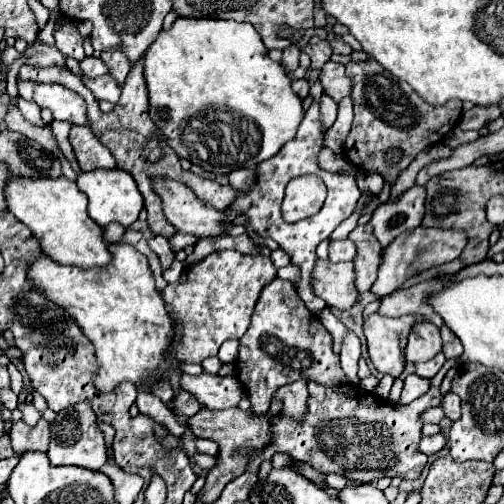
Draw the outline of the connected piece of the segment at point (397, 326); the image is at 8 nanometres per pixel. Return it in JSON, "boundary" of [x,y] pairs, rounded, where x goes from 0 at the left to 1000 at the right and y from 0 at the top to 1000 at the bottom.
{"boundary":[[[734,625],[722,637],[722,665],[730,677],[730,700],[746,736],[762,744],[790,748],[802,732],[802,688],[821,625],[802,625],[790,633]]]}

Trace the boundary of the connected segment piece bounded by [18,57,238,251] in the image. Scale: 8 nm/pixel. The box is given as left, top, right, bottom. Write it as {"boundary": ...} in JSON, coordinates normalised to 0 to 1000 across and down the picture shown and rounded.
{"boundary":[[[286,113],[278,121],[270,121],[270,129],[262,129],[262,137],[246,161],[246,173],[242,173],[242,192],[218,224],[198,224],[198,216],[190,212],[190,192],[183,192],[183,185],[175,185],[171,169],[159,161],[159,153],[151,153],[131,133],[75,137],[75,133],[48,129],[36,145],[36,157],[40,161],[71,161],[71,165],[91,165],[91,161],[95,165],[119,165],[119,169],[127,169],[127,173],[135,173],[135,177],[143,177],[167,192],[167,200],[175,208],[175,236],[183,240],[187,268],[222,300],[222,308],[230,315],[230,331],[254,339],[266,351],[270,367],[286,391],[286,411],[294,419],[294,450],[298,450],[302,466],[329,470],[345,498],[357,498],[373,486],[385,486],[395,474],[377,464],[353,462],[341,450],[341,442],[325,431],[321,399],[317,399],[317,391],[310,391],[310,383],[302,375],[302,359],[310,351],[337,351],[337,355],[349,355],[349,359],[373,367],[397,399],[413,403],[417,411],[429,411],[433,419],[448,415],[464,399],[464,391],[472,387],[472,379],[464,379],[456,367],[433,367],[421,355],[405,355],[405,351],[385,347],[381,339],[365,339],[357,331],[357,315],[349,312],[349,300],[333,288],[333,276],[325,272],[325,264],[317,264],[317,256],[310,256],[310,248],[302,248],[302,236],[294,232],[294,177],[290,177],[290,161],[286,161]]]}

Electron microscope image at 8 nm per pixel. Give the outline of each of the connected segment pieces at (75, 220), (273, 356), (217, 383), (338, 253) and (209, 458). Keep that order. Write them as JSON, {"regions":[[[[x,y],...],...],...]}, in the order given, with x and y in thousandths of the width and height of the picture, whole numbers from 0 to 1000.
{"regions":[[[[131,351],[115,355],[24,355],[12,371],[16,419],[56,446],[67,470],[79,478],[91,506],[119,526],[151,526],[163,534],[206,530],[222,522],[206,454],[179,435],[171,419],[171,383],[163,383],[147,359]]],[[[552,550],[524,569],[496,649],[480,669],[480,688],[464,724],[472,732],[472,756],[484,764],[504,819],[524,819],[544,776],[587,756],[591,748],[611,748],[615,756],[655,768],[690,760],[675,708],[659,696],[655,661],[639,649],[631,629],[607,613],[583,565]]],[[[365,744],[361,772],[381,780],[401,804],[413,812],[456,812],[476,800],[484,776],[468,748],[437,748],[437,744]]],[[[694,474],[683,478],[655,478],[655,518],[698,518],[706,510],[706,486]]],[[[389,899],[389,903],[385,903],[385,919],[389,919],[393,927],[401,927],[405,935],[417,935],[417,931],[433,919],[433,907],[425,907],[425,903],[401,903],[401,899]]]]}

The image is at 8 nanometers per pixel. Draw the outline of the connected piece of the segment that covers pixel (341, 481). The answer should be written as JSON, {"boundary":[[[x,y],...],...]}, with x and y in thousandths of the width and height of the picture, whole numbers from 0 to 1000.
{"boundary":[[[647,942],[647,958],[663,970],[687,970],[687,966],[714,966],[726,958],[706,958],[706,954],[687,954],[687,946],[675,942]]]}

